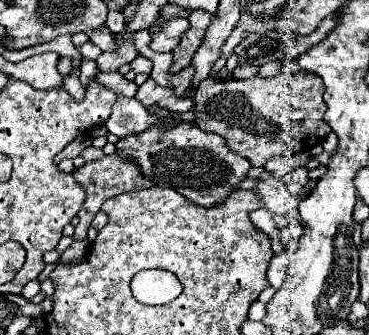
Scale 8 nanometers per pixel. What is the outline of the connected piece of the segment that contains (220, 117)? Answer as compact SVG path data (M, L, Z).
M280 73L276 77L250 77L250 79L204 79L194 93L194 123L206 131L220 135L232 153L250 161L252 167L264 167L268 159L278 155L296 155L310 151L328 133L324 123L326 103L322 99L322 79L316 73Z

